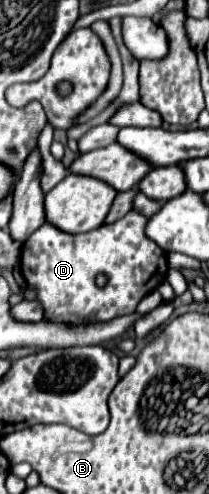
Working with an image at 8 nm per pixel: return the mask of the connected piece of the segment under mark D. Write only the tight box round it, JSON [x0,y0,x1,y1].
[20,210,168,326]

